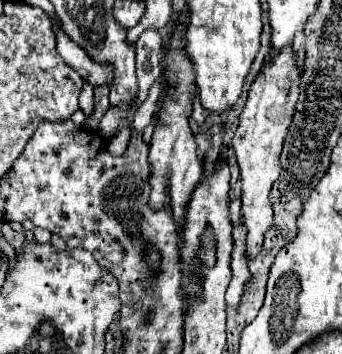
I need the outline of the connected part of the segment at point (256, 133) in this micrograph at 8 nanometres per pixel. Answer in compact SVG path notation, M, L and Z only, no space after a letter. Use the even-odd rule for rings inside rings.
M291 46L281 48L277 54L271 54L257 78L253 80L247 96L247 104L241 112L239 126L233 136L233 146L237 154L237 162L241 168L241 202L247 226L247 256L253 258L263 244L263 234L271 226L273 210L269 202L269 192L273 182L279 178L279 154L283 146L283 138L287 136L295 102L299 96L299 66L295 58L295 50Z

